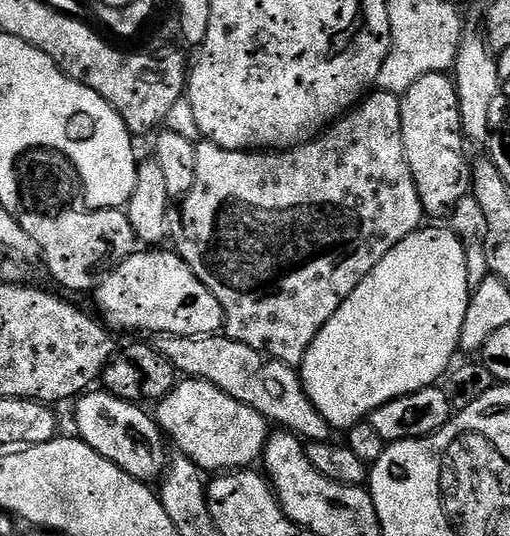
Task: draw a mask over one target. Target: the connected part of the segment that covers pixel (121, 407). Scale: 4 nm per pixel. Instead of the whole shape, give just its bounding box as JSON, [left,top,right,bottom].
[74,391,168,482]

